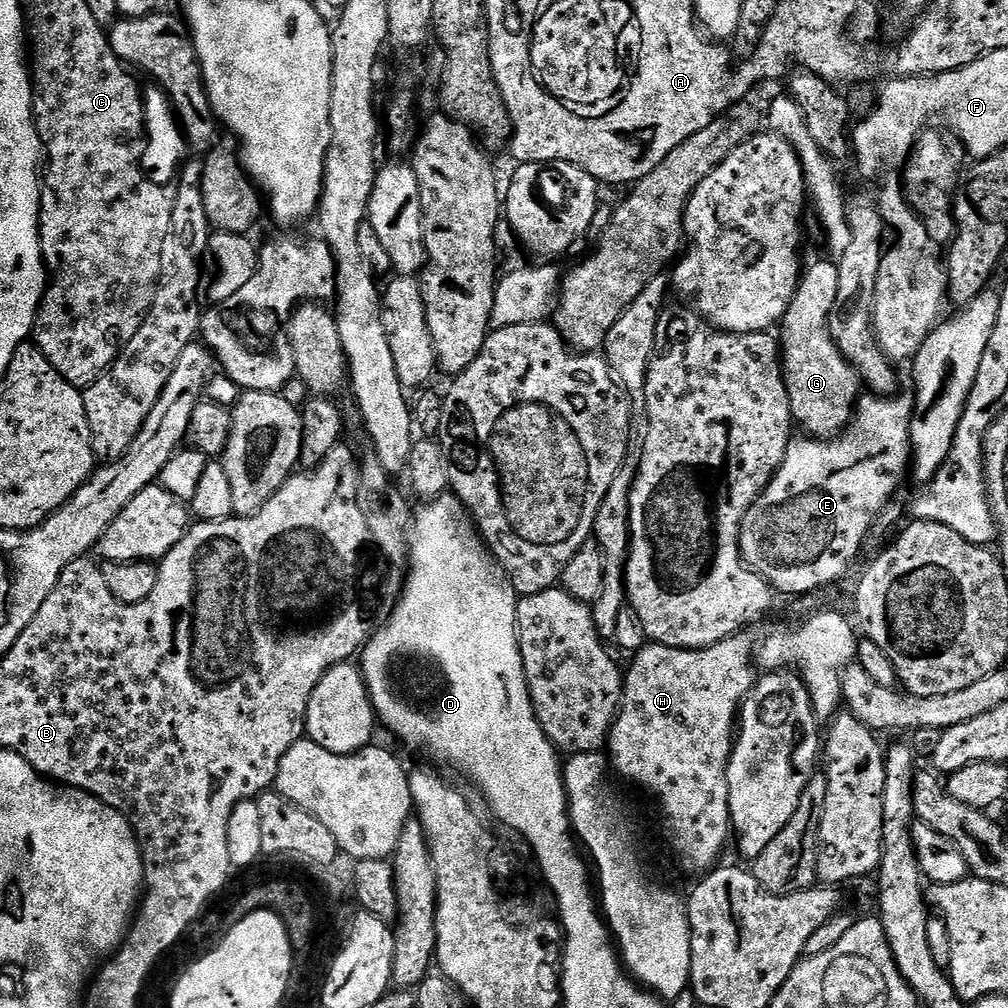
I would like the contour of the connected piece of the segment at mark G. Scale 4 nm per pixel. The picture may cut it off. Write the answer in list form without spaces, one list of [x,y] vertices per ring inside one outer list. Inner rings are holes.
[[[830,259],[820,260],[803,269],[800,277],[800,285],[796,288],[794,298],[786,310],[784,319],[780,321],[778,328],[778,343],[782,349],[782,371],[784,385],[790,398],[792,418],[797,425],[805,428],[809,437],[821,442],[827,442],[837,437],[845,427],[852,423],[852,413],[856,401],[862,395],[862,381],[860,375],[850,366],[850,362],[838,350],[838,346],[832,340],[828,329],[828,313],[831,312],[834,302],[838,298],[838,270]]]

